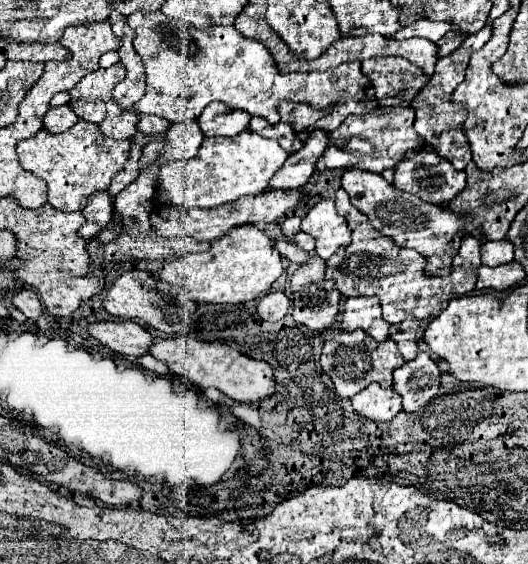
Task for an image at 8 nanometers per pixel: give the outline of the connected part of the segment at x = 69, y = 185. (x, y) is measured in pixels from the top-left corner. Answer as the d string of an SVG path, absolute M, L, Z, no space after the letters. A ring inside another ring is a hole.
M78 121L64 133L50 133L40 129L34 137L22 139L16 145L20 165L44 179L48 185L48 203L60 211L82 211L88 195L98 189L108 189L112 177L124 167L130 141L114 141L106 137L96 123Z

